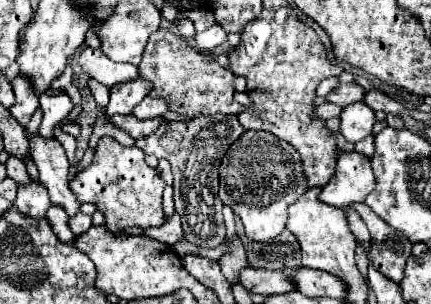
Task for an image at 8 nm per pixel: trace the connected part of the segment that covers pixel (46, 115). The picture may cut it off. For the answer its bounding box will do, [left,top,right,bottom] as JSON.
[39,94,73,138]

